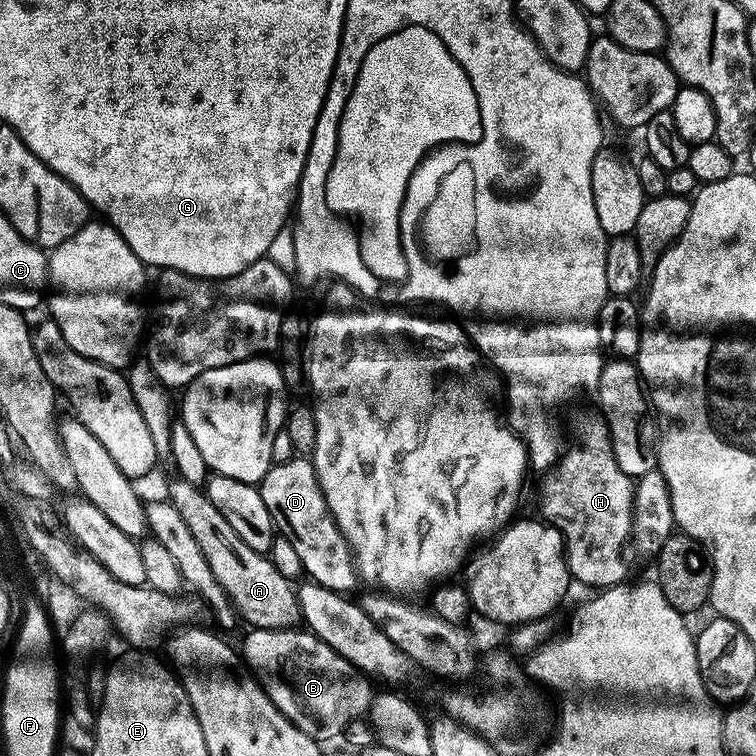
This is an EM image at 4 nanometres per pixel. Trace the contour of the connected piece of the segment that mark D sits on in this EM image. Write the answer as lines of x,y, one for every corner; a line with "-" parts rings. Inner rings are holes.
293,458
281,464
273,464
272,469
260,479
258,487
277,531
289,540
301,558
303,571
312,575
309,577
315,583
329,588
331,592
351,593
351,588
356,584
357,561
352,545
330,514
330,506
322,494
322,486
311,459

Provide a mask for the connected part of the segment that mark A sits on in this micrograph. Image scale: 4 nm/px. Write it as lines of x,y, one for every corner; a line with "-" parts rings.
172,478
166,498
174,506
174,510
182,514
190,534
194,534
194,542
198,542
210,570
214,570
214,578
227,593
233,607
243,619
245,616
252,623
253,629
294,628
301,623
300,607
291,581
278,572
265,553
250,550
250,546
246,546
242,538
238,538
234,526
230,526
230,522
226,522
222,514
218,514
218,506
210,502
203,487

